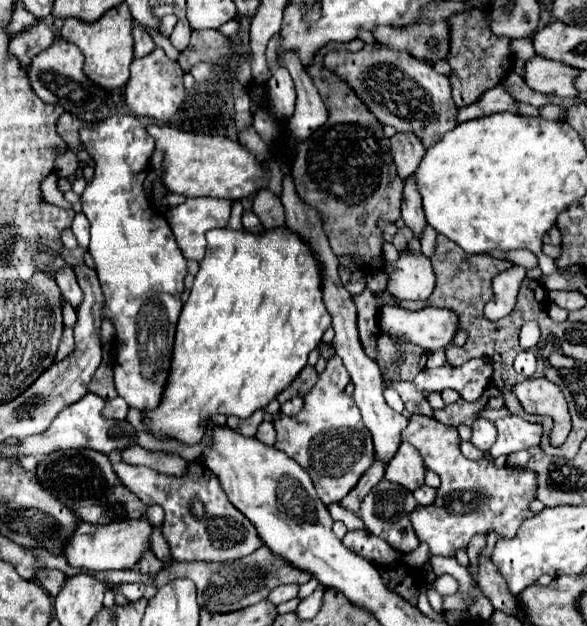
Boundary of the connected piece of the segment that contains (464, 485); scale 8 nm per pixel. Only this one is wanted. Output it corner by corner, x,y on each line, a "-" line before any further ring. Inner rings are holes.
411,416
409,426
401,432
401,440
413,444
419,450
425,467
434,471
441,480
437,500
429,506
419,506
409,514
419,542
427,544
433,556
455,556
457,548
467,548
473,534
489,534
495,530
499,536
515,536
519,524
527,520
527,516
533,516
527,506
535,498
535,476
531,476
531,472
507,472
507,468
495,468
487,458
481,458
479,462
467,460
459,450
459,432
455,428
429,416

